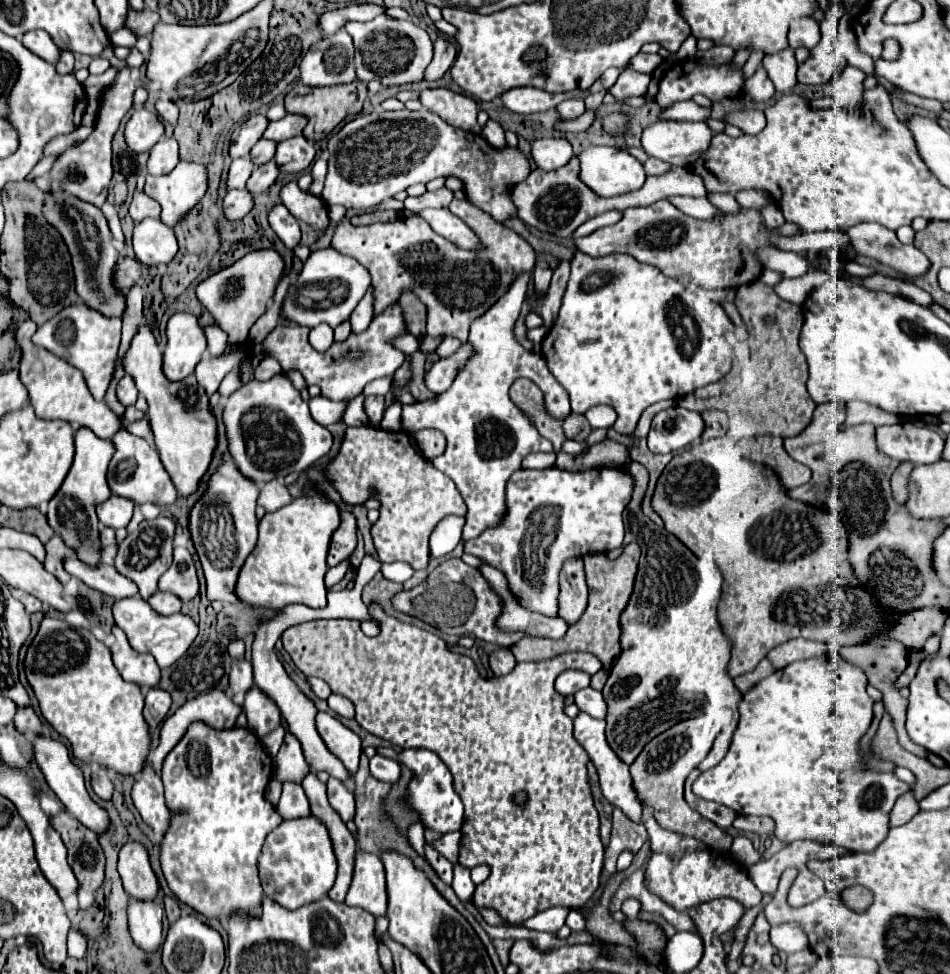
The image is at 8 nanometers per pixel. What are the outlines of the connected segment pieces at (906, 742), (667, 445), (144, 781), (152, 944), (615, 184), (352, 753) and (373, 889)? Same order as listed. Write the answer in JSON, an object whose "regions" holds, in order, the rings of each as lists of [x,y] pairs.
{"regions":[[[[878,636],[878,638],[866,642],[866,644],[862,644],[862,646],[840,648],[840,656],[842,656],[844,660],[848,660],[848,662],[860,666],[860,668],[866,672],[866,676],[868,676],[868,684],[872,684],[874,688],[878,688],[878,690],[884,694],[882,700],[884,700],[886,710],[888,710],[888,712],[892,714],[892,718],[894,718],[894,724],[896,724],[896,732],[898,732],[900,744],[902,744],[906,750],[910,750],[912,754],[916,754],[916,756],[926,756],[928,752],[926,752],[922,746],[914,744],[914,742],[908,738],[908,734],[906,734],[904,722],[906,722],[908,700],[902,698],[902,696],[900,696],[900,690],[894,686],[896,680],[898,680],[898,676],[900,676],[900,674],[904,672],[904,668],[908,666],[908,650],[906,650],[900,642],[896,642],[896,640],[886,640],[886,638],[880,638],[880,636]]],[[[672,406],[656,414],[648,434],[648,448],[654,454],[674,452],[700,438],[702,432],[704,420],[698,412]]],[[[150,764],[142,770],[142,778],[134,784],[132,800],[142,820],[154,830],[156,838],[162,838],[170,828],[172,812],[168,812],[168,806],[164,800],[162,780],[158,774],[152,772]]],[[[136,900],[128,902],[128,926],[130,936],[138,948],[144,952],[154,952],[162,942],[162,916],[164,904],[156,900]]],[[[590,146],[582,154],[578,154],[578,160],[580,160],[580,180],[588,184],[588,188],[598,196],[618,196],[624,192],[632,192],[640,188],[646,180],[642,162],[638,162],[634,156],[630,156],[620,148]]],[[[318,712],[316,726],[318,726],[318,732],[320,732],[322,740],[332,750],[332,754],[336,758],[340,758],[342,764],[352,774],[356,774],[358,758],[360,758],[360,752],[362,752],[360,738],[350,728],[346,728],[340,720],[336,720],[334,716],[330,716],[326,712]]],[[[356,850],[354,878],[346,896],[348,906],[358,906],[370,912],[372,916],[386,914],[386,880],[382,860],[376,854]]]]}

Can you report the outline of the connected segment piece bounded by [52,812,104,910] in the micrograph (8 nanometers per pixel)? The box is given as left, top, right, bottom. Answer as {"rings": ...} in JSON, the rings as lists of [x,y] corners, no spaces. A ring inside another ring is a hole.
{"rings":[[[60,812],[60,816],[52,818],[52,826],[60,832],[68,848],[68,864],[78,880],[80,908],[88,910],[104,880],[104,852],[98,844],[98,836],[68,812]]]}

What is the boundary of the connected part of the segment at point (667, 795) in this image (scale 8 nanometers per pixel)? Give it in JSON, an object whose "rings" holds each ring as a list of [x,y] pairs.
{"rings":[[[696,718],[678,722],[676,726],[658,734],[644,746],[640,756],[630,764],[630,774],[634,778],[634,788],[640,800],[652,806],[654,818],[662,828],[668,828],[686,836],[694,836],[696,840],[704,842],[708,848],[720,850],[726,854],[732,846],[732,836],[726,830],[712,824],[710,820],[704,820],[696,810],[688,808],[684,800],[684,780],[706,758],[706,754],[710,752],[714,744],[716,734],[718,730],[712,724],[698,726]]]}

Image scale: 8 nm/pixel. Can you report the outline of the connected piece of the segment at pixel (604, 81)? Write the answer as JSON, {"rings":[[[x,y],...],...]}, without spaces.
{"rings":[[[610,68],[610,70],[606,70],[606,72],[604,72],[604,74],[602,74],[602,76],[600,76],[600,78],[591,86],[587,93],[608,90],[608,86],[612,86],[612,84],[616,82],[618,74],[620,74],[620,70],[616,70],[616,68]]]}

